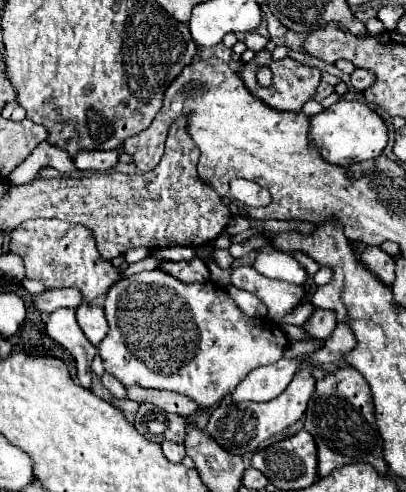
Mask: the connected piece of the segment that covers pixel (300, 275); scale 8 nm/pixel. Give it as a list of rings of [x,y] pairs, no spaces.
[[[280,251],[258,253],[254,257],[252,267],[270,279],[282,279],[282,281],[290,281],[296,285],[302,285],[306,281],[304,267],[288,253],[280,253]]]

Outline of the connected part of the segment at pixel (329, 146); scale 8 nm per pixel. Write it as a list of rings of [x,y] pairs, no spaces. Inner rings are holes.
[[[340,99],[338,103],[330,105],[328,109],[324,109],[322,113],[314,115],[310,121],[310,135],[312,135],[312,143],[318,147],[318,151],[326,157],[326,159],[338,159],[338,161],[366,161],[366,159],[374,159],[382,153],[382,149],[388,143],[388,127],[384,123],[384,119],[370,109],[366,103],[362,101],[346,101]]]

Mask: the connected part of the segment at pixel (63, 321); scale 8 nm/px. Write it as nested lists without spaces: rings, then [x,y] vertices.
[[[58,309],[58,311],[50,313],[48,321],[46,321],[46,331],[58,345],[62,345],[64,349],[68,349],[74,355],[76,367],[78,367],[78,381],[82,387],[90,389],[90,385],[92,385],[90,363],[96,355],[96,347],[84,337],[82,329],[76,323],[74,311]]]

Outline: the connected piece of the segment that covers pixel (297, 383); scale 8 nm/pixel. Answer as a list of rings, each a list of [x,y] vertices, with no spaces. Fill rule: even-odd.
[[[304,365],[294,381],[288,385],[288,389],[278,395],[272,401],[266,403],[252,403],[252,401],[240,401],[240,403],[220,403],[220,407],[212,413],[206,431],[218,441],[218,445],[234,455],[246,455],[252,453],[264,439],[282,433],[286,427],[294,425],[306,411],[308,401],[314,393],[314,377],[312,377],[312,365]]]

